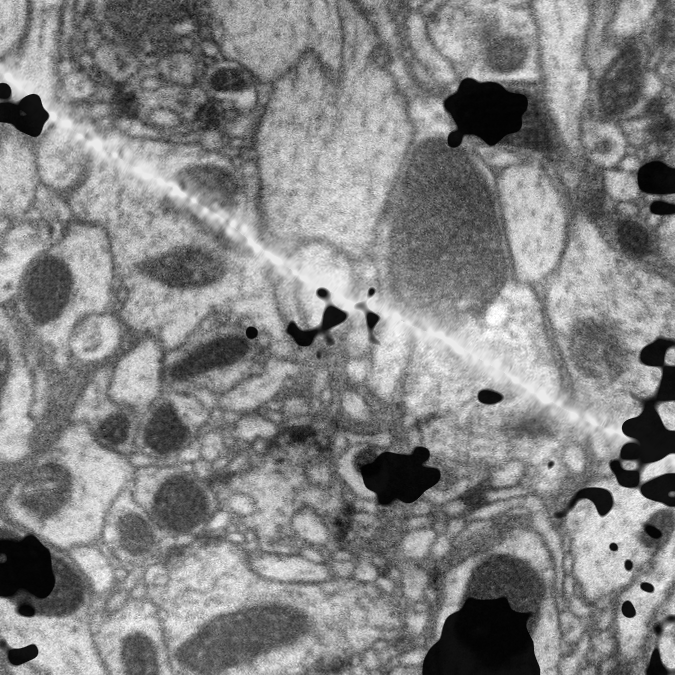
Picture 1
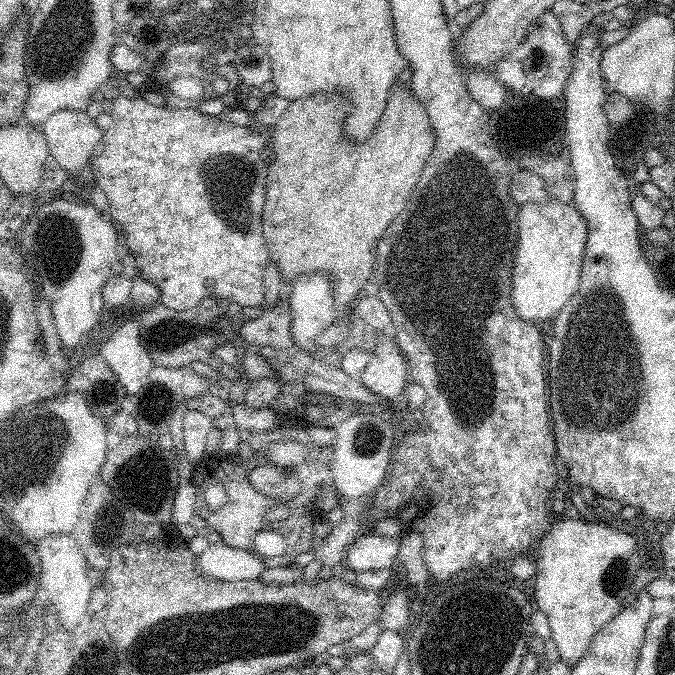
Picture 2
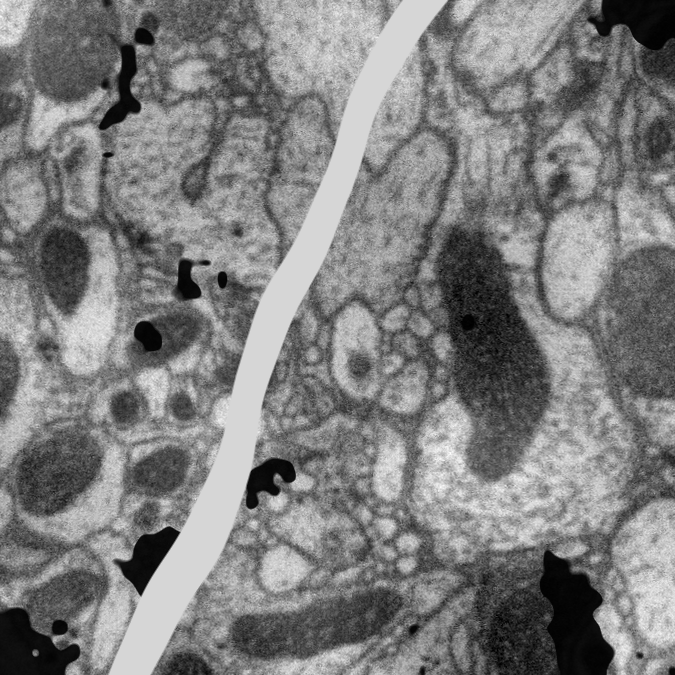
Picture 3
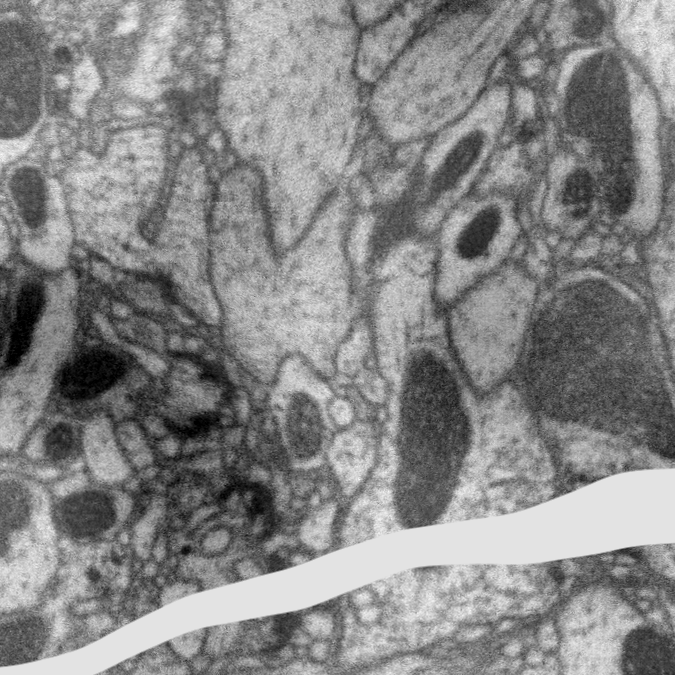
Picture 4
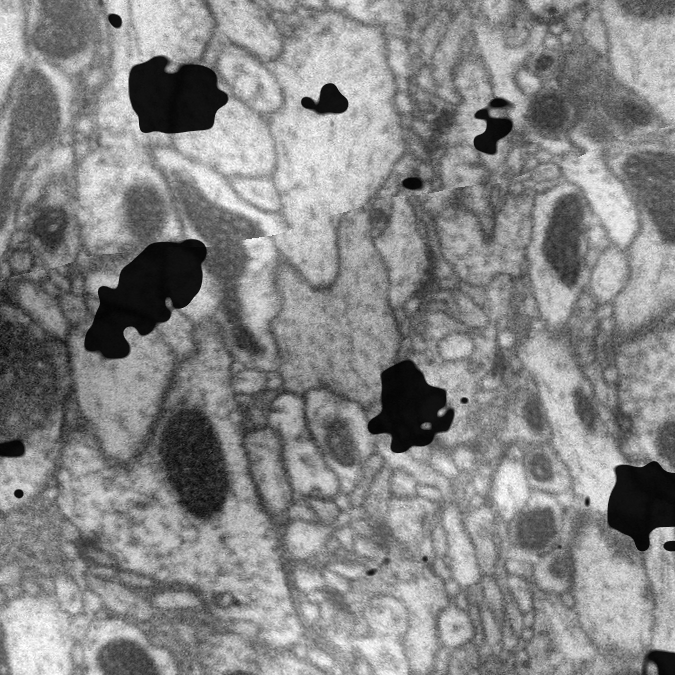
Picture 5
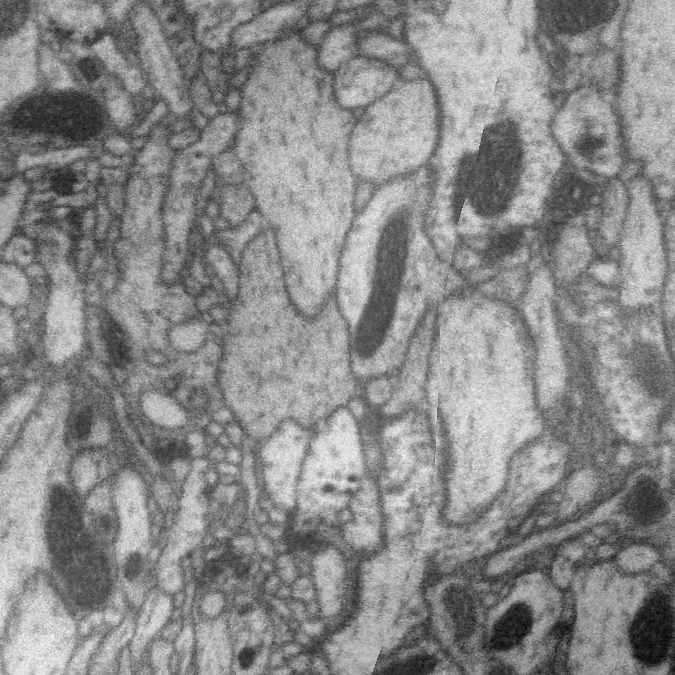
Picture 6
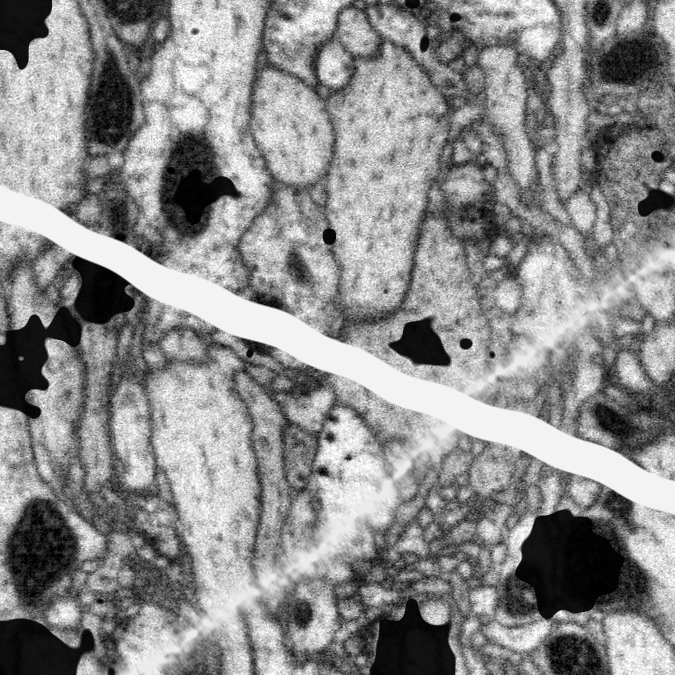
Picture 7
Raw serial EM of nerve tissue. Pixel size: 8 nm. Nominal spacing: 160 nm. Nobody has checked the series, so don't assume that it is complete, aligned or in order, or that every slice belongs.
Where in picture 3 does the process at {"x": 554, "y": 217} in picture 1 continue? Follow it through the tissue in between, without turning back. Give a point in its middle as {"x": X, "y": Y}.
{"x": 580, "y": 242}

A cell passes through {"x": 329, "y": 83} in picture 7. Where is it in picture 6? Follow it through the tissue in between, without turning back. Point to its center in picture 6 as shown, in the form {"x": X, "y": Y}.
{"x": 363, "y": 82}

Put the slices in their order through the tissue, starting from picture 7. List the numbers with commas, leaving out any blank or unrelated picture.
7, 6, 5, 4, 3, 2, 1

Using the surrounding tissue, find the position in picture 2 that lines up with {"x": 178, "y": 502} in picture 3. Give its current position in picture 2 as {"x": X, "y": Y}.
{"x": 141, "y": 524}

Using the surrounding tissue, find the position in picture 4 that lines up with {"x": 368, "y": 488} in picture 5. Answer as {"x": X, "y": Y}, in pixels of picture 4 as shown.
{"x": 266, "y": 487}

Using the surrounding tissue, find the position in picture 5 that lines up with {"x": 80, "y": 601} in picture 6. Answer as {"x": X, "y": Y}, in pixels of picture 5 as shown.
{"x": 573, "y": 595}

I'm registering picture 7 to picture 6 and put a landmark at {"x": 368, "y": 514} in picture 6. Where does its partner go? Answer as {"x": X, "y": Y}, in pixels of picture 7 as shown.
{"x": 306, "y": 499}

